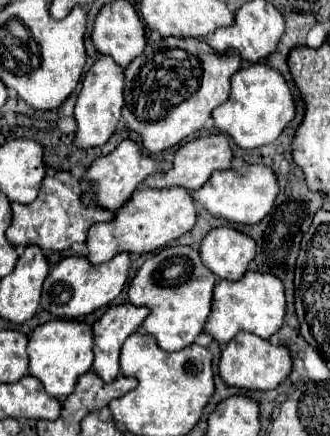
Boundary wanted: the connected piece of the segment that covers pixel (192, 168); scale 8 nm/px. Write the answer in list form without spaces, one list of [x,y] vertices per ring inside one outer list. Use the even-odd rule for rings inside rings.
[[[209,134],[209,136],[201,136],[191,142],[181,144],[173,156],[173,168],[165,174],[151,174],[149,178],[143,180],[143,186],[147,188],[181,186],[185,190],[197,190],[209,180],[209,176],[215,170],[227,170],[229,166],[231,166],[231,148],[229,148],[227,138],[223,134]]]

